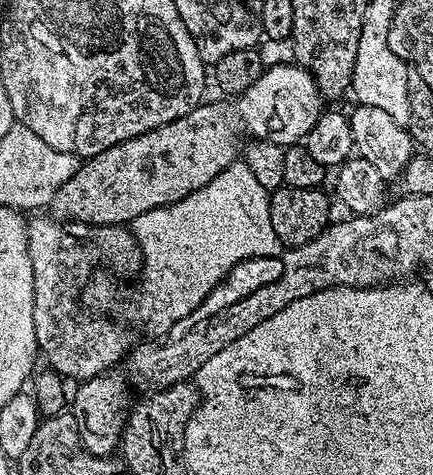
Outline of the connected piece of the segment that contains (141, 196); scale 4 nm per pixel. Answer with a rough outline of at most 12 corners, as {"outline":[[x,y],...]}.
{"outline":[[204,102],[84,159],[49,208],[127,226],[236,160]]}

